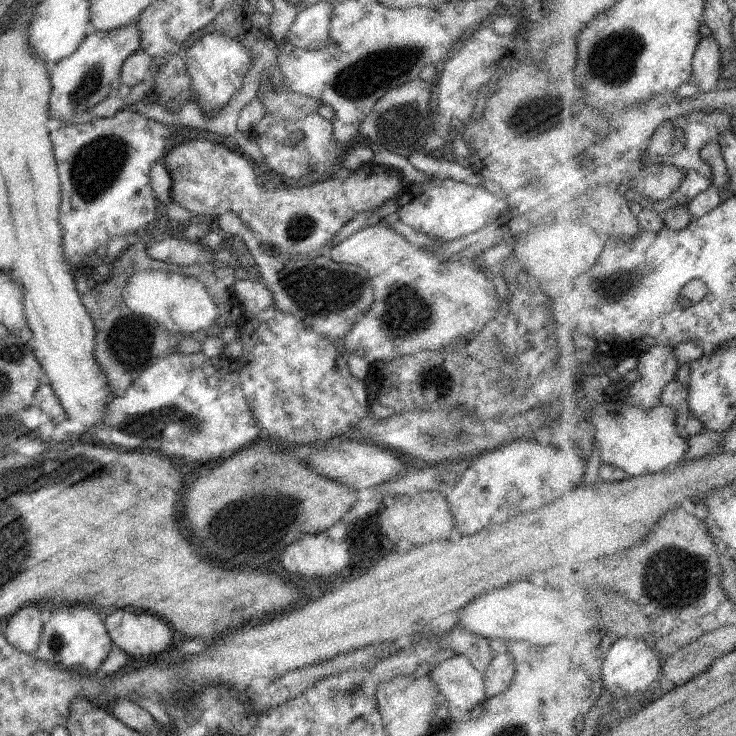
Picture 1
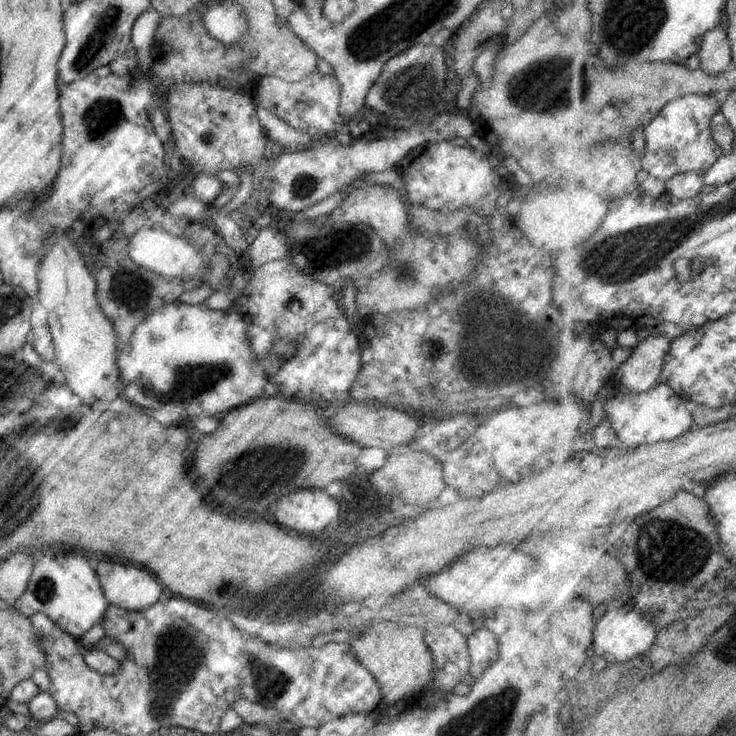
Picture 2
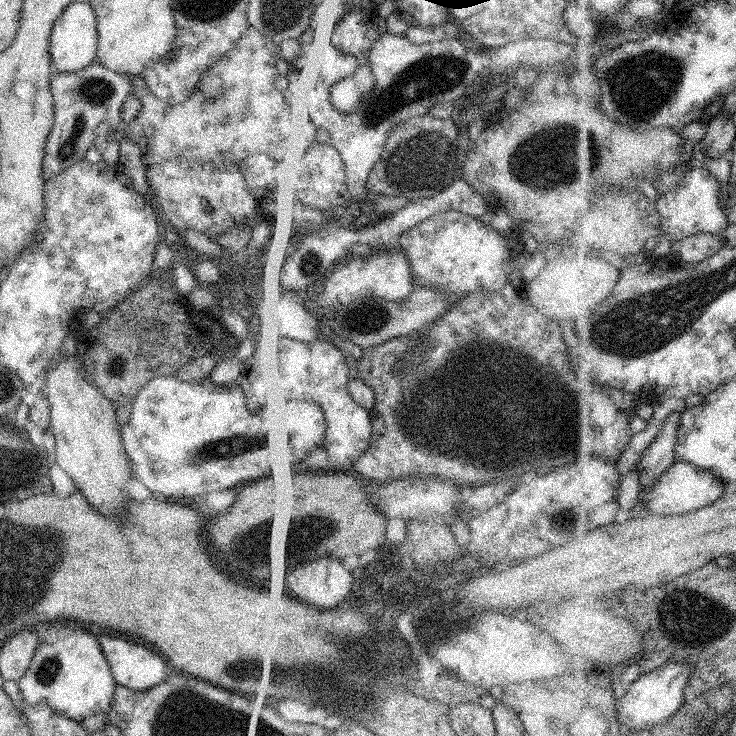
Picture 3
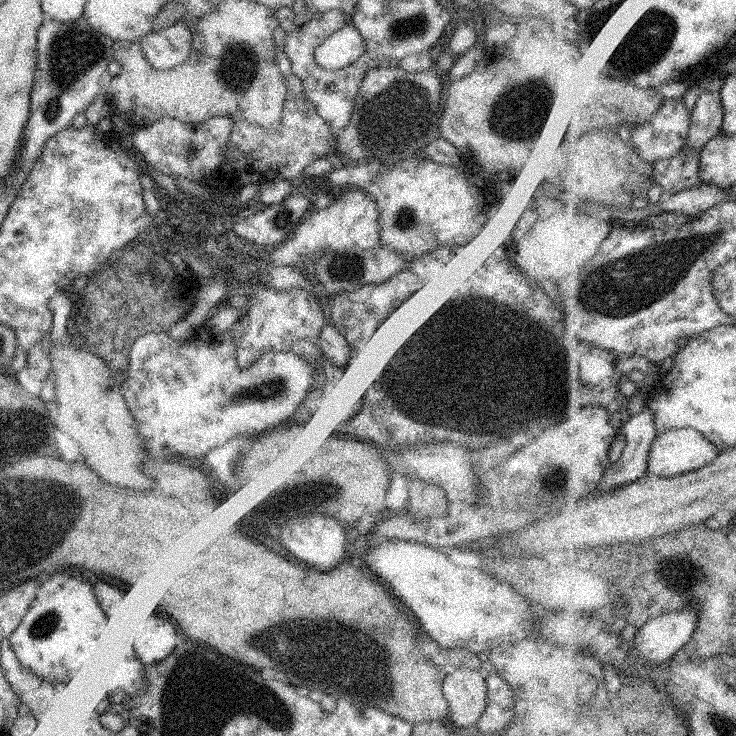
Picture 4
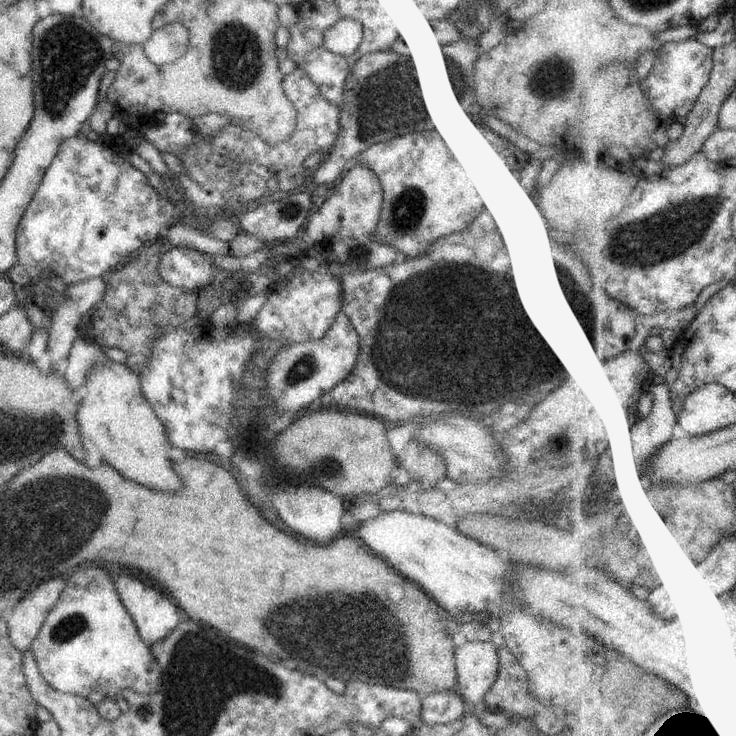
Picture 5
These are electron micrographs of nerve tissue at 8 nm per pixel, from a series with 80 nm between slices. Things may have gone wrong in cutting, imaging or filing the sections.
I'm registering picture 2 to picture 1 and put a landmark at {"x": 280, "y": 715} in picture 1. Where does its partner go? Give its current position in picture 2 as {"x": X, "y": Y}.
{"x": 267, "y": 675}

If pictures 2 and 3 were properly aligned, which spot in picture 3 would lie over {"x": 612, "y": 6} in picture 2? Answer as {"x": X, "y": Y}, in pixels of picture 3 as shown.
{"x": 618, "y": 76}

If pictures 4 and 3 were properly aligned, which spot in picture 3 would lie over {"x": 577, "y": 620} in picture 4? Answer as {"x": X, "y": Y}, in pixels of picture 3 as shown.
{"x": 585, "y": 658}

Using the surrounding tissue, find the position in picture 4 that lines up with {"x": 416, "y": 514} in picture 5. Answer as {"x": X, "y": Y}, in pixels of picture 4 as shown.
{"x": 416, "y": 539}

